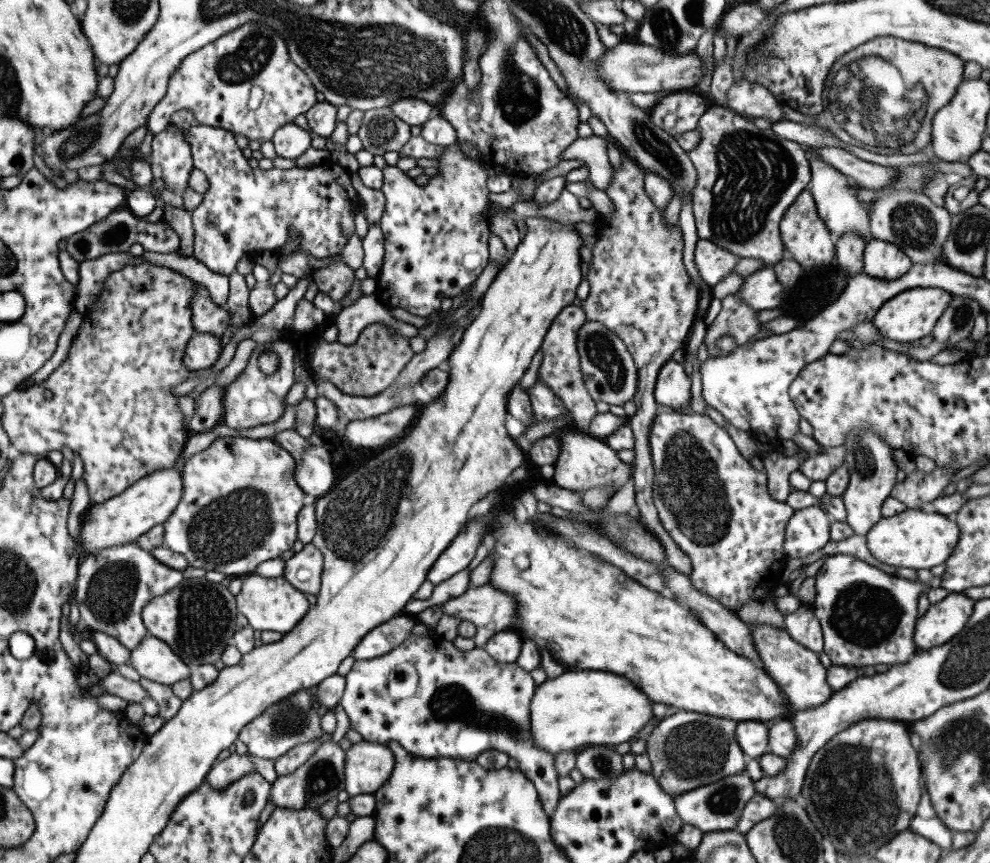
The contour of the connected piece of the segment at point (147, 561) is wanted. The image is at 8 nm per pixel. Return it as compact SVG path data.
M134 543L105 548L104 551L91 552L81 556L74 582L73 602L78 609L78 620L81 620L81 623L93 632L103 632L115 637L130 651L148 635L140 618L141 608L145 607L145 603L149 599L169 591L181 582L181 579L183 579L181 571L173 570L173 568L156 562L151 554L140 550Z

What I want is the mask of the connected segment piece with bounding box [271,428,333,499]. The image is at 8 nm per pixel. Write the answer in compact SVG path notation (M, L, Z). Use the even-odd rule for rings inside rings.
M294 428L279 431L271 438L293 456L294 480L299 489L315 499L324 496L333 485L333 464L326 447L313 446Z

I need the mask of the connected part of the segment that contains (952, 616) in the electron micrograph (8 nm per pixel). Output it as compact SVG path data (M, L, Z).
M962 593L949 594L941 599L939 604L929 606L925 613L915 620L913 632L913 644L915 644L915 651L921 652L941 646L945 642L951 640L952 636L959 633L969 619L973 610L974 601Z

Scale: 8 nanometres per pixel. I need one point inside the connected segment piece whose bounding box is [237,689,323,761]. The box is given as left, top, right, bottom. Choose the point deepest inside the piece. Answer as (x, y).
(295, 718)

